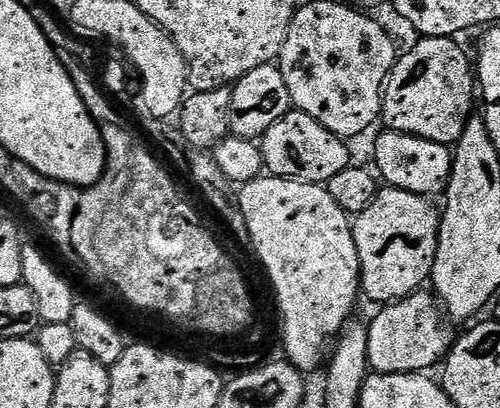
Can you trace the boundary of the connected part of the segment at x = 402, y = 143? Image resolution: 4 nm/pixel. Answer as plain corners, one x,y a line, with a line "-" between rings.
388,129
382,132
377,139
373,159
377,162
376,174
388,186
398,187
400,191
410,191
426,197
440,196
448,188
453,168
453,153
446,144
427,141
414,135
404,135

